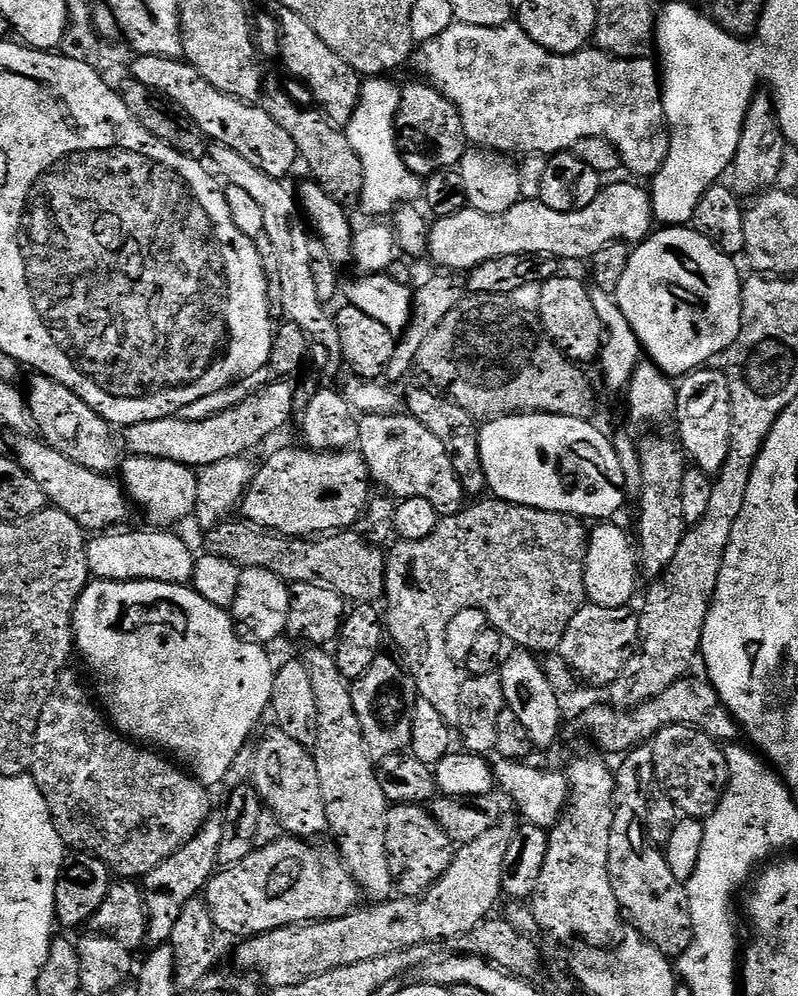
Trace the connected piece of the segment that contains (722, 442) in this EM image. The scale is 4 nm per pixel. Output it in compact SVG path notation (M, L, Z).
M697 370L687 377L684 383L688 384L679 385L676 394L674 425L676 424L677 430L680 431L678 441L687 452L687 459L706 473L720 474L725 471L728 455L732 449L732 384L722 373L708 371Z

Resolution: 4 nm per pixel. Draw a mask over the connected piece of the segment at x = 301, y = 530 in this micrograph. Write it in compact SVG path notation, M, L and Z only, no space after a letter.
M307 447L284 448L264 465L242 501L243 519L282 536L315 538L348 530L370 503L368 465L356 450L314 452Z

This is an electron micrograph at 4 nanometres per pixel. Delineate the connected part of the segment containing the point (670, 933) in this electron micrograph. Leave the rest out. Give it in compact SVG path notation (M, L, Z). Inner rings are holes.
M651 743L639 744L637 748L623 753L620 769L615 769L616 799L612 813L614 822L610 830L610 858L608 869L614 886L615 896L620 902L623 915L633 924L635 931L649 940L660 952L679 954L685 952L693 938L692 915L690 914L687 887L672 873L668 857L657 845L652 843L648 834L648 801L657 783L656 763Z

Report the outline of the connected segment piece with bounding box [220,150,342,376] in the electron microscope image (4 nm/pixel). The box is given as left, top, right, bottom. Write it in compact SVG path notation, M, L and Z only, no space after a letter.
M227 150L221 151L220 168L224 171L224 176L229 181L231 187L246 190L246 194L250 194L250 198L254 198L254 202L258 202L258 206L262 206L262 222L264 223L263 239L268 240L268 244L272 247L272 252L276 255L276 268L280 271L280 304L278 300L278 308L284 311L283 319L290 324L297 324L305 334L308 335L310 352L313 357L320 359L320 364L329 372L330 375L336 376L340 372L340 364L342 365L342 357L340 354L340 332L336 328L336 321L330 315L328 316L328 308L320 302L314 282L314 275L311 270L310 246L312 240L308 236L309 229L306 227L305 221L302 219L301 209L298 207L297 197L290 189L284 185L283 179L275 176L268 176L265 172L254 167L250 162L246 162L236 152Z

